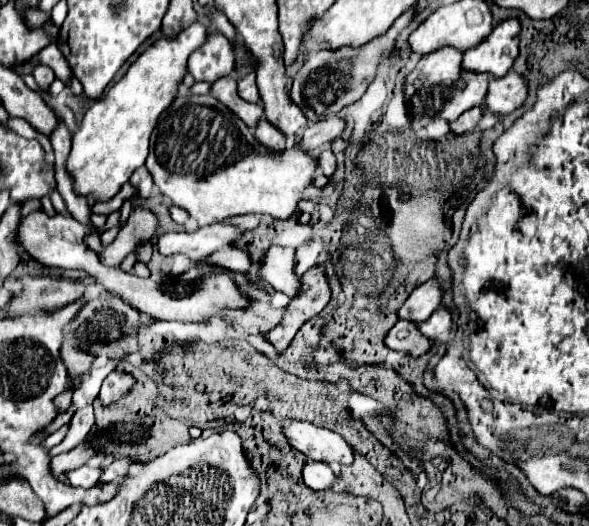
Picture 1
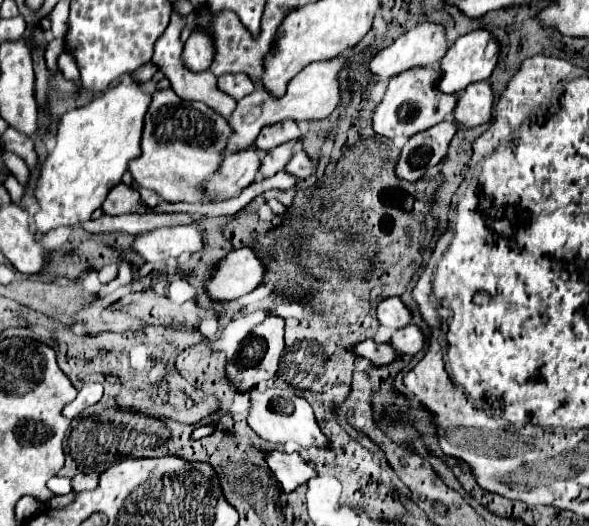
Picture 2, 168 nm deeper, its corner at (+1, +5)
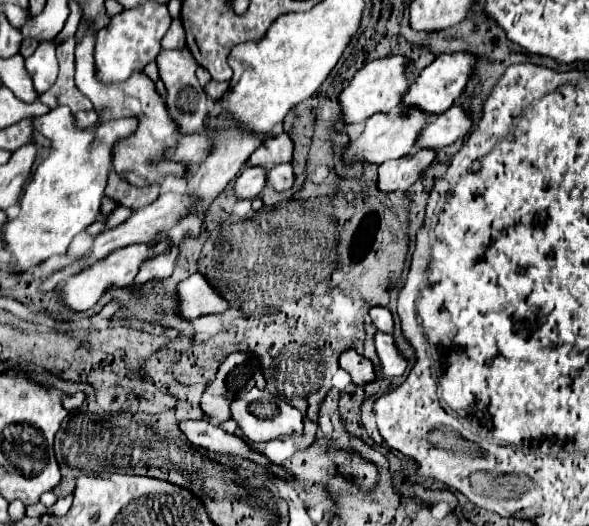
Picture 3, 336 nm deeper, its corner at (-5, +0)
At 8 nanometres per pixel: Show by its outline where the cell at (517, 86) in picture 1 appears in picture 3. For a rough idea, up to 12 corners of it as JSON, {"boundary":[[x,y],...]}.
{"boundary":[[463,105],[431,115],[417,147],[439,149],[473,127]]}

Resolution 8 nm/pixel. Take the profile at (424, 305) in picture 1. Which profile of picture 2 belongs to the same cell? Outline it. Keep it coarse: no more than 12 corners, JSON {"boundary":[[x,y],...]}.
{"boundary":[[399,298],[377,306],[377,320],[391,330],[409,324],[411,312]]}

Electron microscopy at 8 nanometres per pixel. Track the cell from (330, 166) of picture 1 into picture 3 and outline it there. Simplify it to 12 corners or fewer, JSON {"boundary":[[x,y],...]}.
{"boundary":[[293,163],[275,165],[269,185],[277,191],[291,189],[295,183]]}

